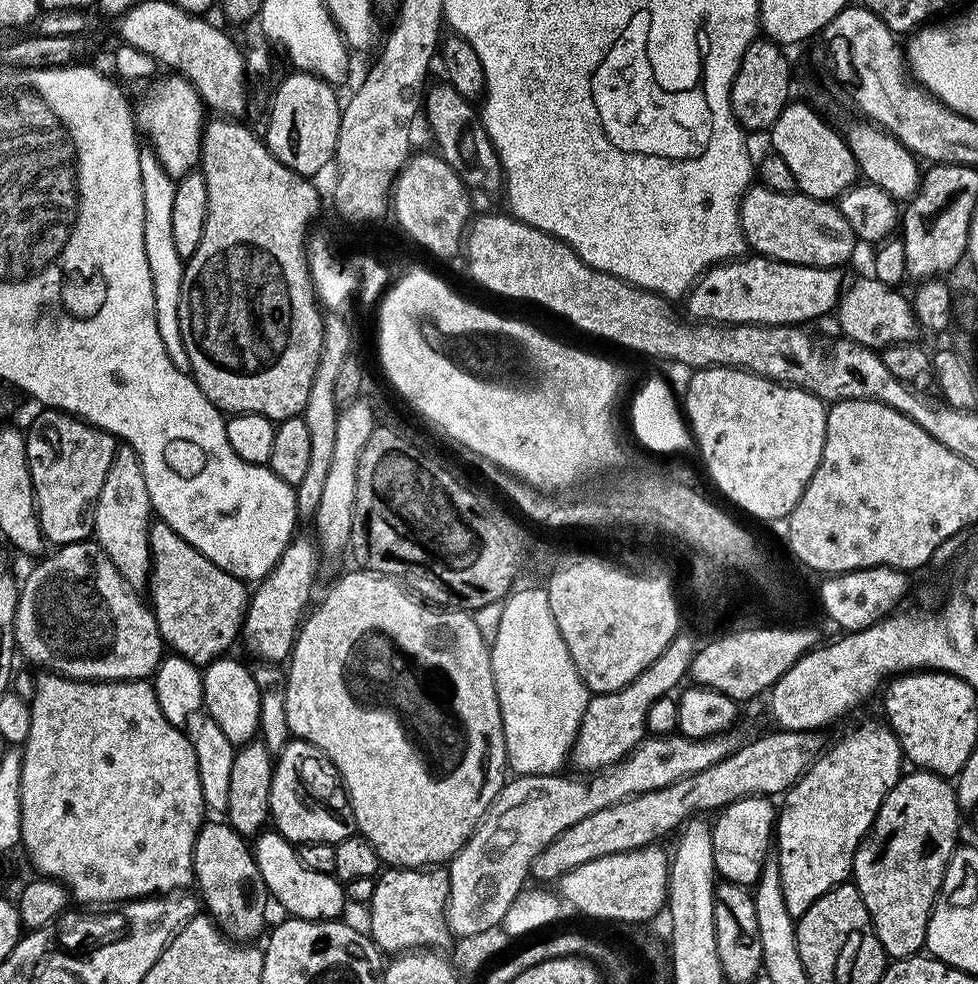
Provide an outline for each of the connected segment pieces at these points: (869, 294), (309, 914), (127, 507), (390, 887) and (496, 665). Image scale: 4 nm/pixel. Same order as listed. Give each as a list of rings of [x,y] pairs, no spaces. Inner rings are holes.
[[[865,274],[861,280],[854,281],[849,288],[847,285],[841,291],[840,303],[834,309],[834,317],[836,316],[841,330],[844,331],[841,333],[855,344],[877,350],[915,341],[916,332],[918,333],[916,315],[912,313],[909,297],[896,291],[900,290],[868,274]]]
[[[264,830],[255,837],[254,855],[262,874],[268,895],[285,908],[289,917],[298,920],[334,920],[343,917],[346,905],[346,888],[333,874],[310,870],[302,862],[297,845],[286,839],[281,832]]]
[[[127,446],[117,447],[112,469],[102,482],[102,490],[90,512],[94,540],[99,551],[112,560],[125,579],[137,589],[143,589],[152,571],[152,548],[148,544],[150,505],[146,490],[146,474],[140,465],[138,454]]]
[[[429,866],[427,868],[389,867],[379,873],[376,889],[370,901],[372,913],[368,916],[367,931],[372,941],[381,953],[403,954],[413,950],[440,950],[443,944],[450,940],[446,905],[448,902],[448,874],[443,867]]]
[[[547,587],[519,588],[503,601],[499,609],[500,621],[496,624],[496,637],[490,640],[494,686],[502,714],[509,769],[521,776],[551,776],[563,769],[560,767],[564,759],[569,759],[572,746],[580,735],[580,723],[590,693],[588,687],[580,681],[578,670],[572,665],[566,642],[562,642],[562,634],[558,634],[554,614],[550,611]]]

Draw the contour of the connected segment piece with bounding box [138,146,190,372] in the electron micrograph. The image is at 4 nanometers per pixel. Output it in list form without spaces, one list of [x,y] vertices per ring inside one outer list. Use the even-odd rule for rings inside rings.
[[[148,146],[140,149],[138,170],[142,174],[142,242],[146,246],[146,262],[150,262],[158,334],[162,334],[162,346],[166,346],[166,354],[170,354],[170,362],[174,362],[178,370],[188,372],[190,358],[186,354],[186,346],[182,342],[182,326],[178,322],[178,302],[182,298],[182,278],[186,261],[174,247],[173,211],[176,180],[170,174],[166,174],[156,153]]]

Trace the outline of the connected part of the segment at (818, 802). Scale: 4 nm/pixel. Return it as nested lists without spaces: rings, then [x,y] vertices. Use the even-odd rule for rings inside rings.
[[[860,724],[849,736],[841,738],[837,744],[832,744],[828,752],[824,752],[816,761],[809,763],[804,769],[804,775],[783,793],[784,808],[779,809],[778,819],[774,829],[774,848],[780,862],[780,877],[782,878],[782,898],[786,898],[786,910],[794,918],[806,914],[822,894],[831,888],[836,888],[851,877],[852,863],[856,849],[872,830],[878,810],[890,794],[890,790],[900,781],[902,769],[900,760],[900,741],[896,739],[891,727],[880,724]]]

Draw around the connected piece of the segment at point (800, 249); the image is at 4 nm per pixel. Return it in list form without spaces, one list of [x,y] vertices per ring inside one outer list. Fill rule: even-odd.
[[[763,186],[749,187],[740,200],[740,225],[753,253],[802,266],[840,268],[852,256],[858,239],[837,205],[815,200],[803,192],[775,192]]]

